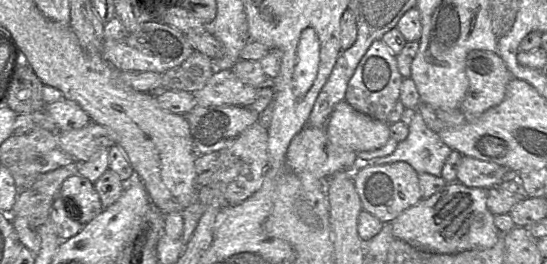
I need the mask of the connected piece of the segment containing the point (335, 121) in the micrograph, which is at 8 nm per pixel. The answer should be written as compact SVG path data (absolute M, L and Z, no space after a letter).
M345 100L334 107L326 132L333 145L355 153L378 149L390 139L390 125L357 111Z

